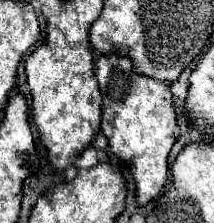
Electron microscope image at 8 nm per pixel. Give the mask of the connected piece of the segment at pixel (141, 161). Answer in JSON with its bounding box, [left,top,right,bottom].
[95,54,179,206]

